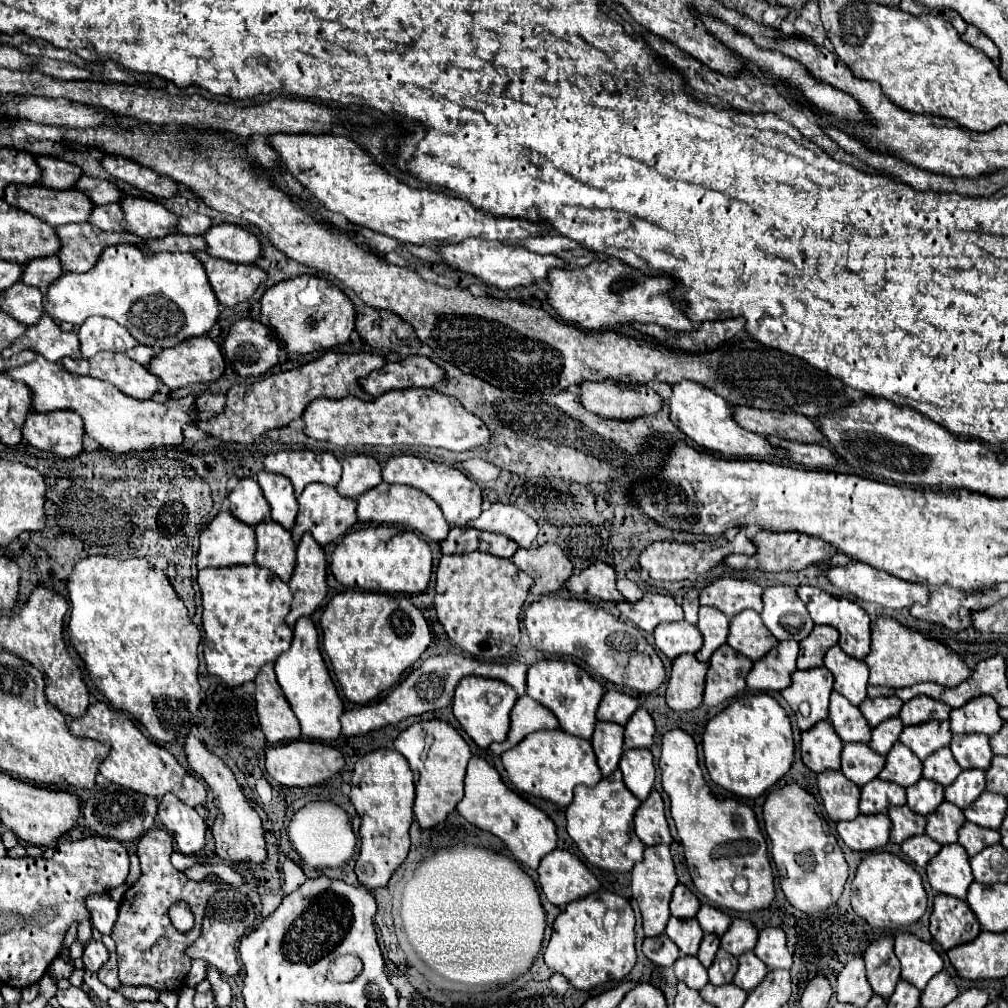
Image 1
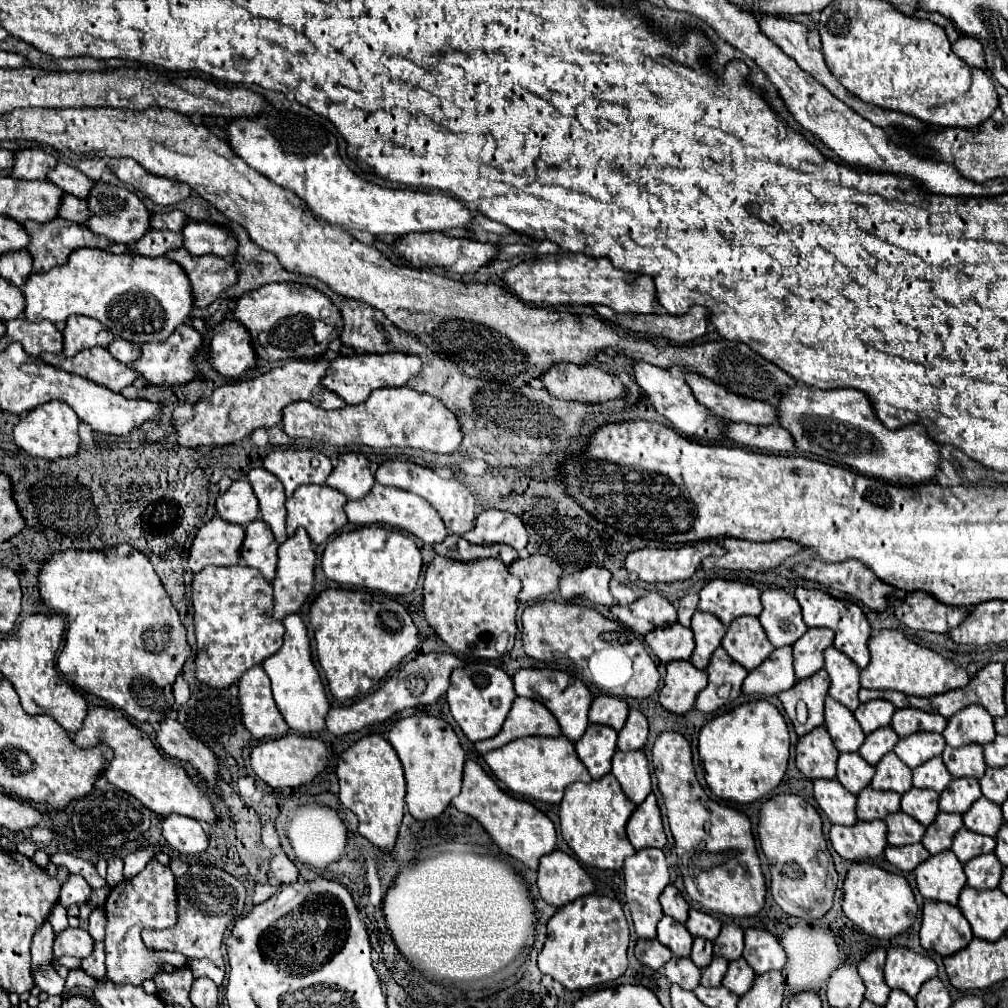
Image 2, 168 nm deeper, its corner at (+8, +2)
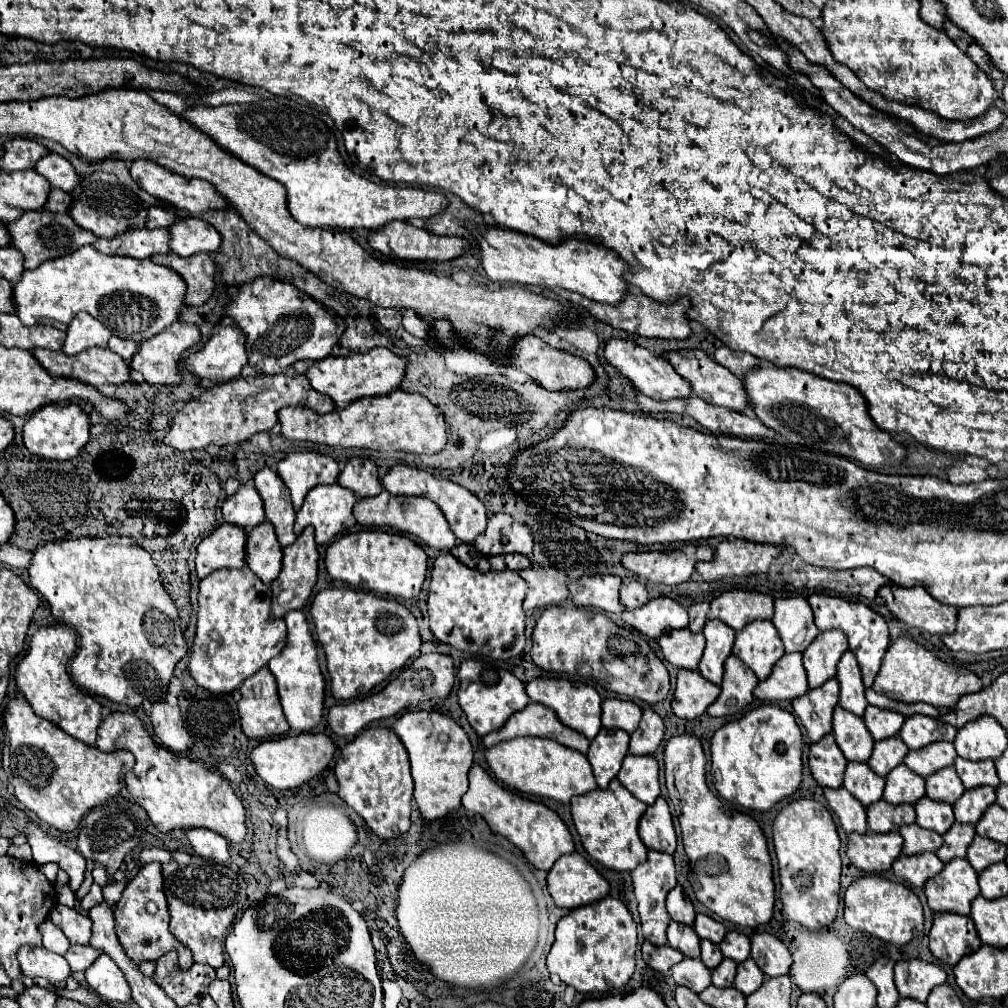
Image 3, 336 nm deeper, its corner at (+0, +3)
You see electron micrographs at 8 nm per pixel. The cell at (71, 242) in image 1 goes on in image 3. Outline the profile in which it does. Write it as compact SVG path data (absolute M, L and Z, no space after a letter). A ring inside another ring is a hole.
M27 210L27 212L23 212L23 216L19 220L7 224L7 232L11 236L11 244L23 254L23 266L27 270L37 268L45 260L67 256L85 244L93 244L97 238L95 234L75 226L75 222L71 222L69 214L55 214L49 210L37 210L37 212Z

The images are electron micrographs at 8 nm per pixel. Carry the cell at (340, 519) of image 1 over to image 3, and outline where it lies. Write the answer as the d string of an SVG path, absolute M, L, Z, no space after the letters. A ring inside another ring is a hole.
M339 484L317 486L311 494L307 494L297 512L295 534L301 534L305 526L313 526L317 544L331 542L335 536L355 526L355 518L351 514L355 502L355 494Z

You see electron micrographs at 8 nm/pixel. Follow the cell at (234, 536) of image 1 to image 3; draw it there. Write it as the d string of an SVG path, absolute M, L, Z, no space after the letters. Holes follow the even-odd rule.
M223 522L197 546L197 558L195 558L197 576L205 578L219 568L243 568L245 540L247 534L243 528Z

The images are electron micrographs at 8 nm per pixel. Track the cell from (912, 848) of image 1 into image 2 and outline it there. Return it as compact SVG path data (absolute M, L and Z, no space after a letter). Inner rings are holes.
M923 843L907 845L907 847L887 847L885 849L885 859L899 867L901 871L913 871L919 863L923 863L931 853L923 847Z

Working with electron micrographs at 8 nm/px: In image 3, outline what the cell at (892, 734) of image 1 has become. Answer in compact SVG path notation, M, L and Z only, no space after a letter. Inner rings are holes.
M887 738L887 742L875 742L873 754L869 758L869 766L875 774L885 778L895 766L903 764L909 748L903 744L901 738Z

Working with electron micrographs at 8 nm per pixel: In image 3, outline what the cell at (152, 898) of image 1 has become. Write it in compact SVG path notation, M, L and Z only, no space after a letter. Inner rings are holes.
M159 862L145 864L123 890L121 900L115 904L115 930L117 930L121 946L127 950L127 954L135 958L137 964L143 960L157 960L161 954L169 952L171 948L179 952L177 966L181 970L189 970L189 966L193 964L193 956L187 950L187 946L183 946L169 932L169 910L167 910L167 898L163 898L163 876L159 874ZM149 902L155 902L157 906L155 914L147 912Z

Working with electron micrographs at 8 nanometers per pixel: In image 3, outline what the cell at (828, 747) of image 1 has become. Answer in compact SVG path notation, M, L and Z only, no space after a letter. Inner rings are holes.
M833 734L823 736L817 744L811 746L809 768L819 786L841 788L845 766L847 766L847 758L843 758L843 752L839 750Z

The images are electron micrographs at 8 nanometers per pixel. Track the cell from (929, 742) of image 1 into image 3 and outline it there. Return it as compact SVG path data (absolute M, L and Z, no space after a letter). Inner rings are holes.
M937 742L935 746L927 746L923 750L911 750L905 758L905 766L915 774L927 778L941 768L953 766L955 758L957 758L957 752L951 742L945 742L945 744Z

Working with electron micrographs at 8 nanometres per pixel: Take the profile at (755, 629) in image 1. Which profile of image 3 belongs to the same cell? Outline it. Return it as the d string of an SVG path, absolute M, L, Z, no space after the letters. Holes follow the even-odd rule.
M755 620L737 632L733 654L743 660L759 680L765 680L785 650L773 622Z

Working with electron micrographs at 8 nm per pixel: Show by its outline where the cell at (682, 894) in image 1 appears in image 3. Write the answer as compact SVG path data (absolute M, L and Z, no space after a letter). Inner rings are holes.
M675 886L669 894L667 894L667 912L675 922L687 924L691 926L695 920L695 910L693 910L693 902L683 894L681 886Z

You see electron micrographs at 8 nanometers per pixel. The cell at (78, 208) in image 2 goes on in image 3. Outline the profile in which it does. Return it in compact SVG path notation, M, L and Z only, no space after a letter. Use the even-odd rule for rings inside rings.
M51 190L49 198L45 202L45 210L49 212L67 212L67 206L71 204L71 196L61 190Z

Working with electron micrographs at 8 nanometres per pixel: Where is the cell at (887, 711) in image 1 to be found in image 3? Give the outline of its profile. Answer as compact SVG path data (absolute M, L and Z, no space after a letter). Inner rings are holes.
M867 706L863 720L865 720L867 730L871 732L871 736L875 740L885 740L885 738L891 738L891 736L899 734L899 730L905 722L905 716L895 714L891 710L879 710L879 708Z

